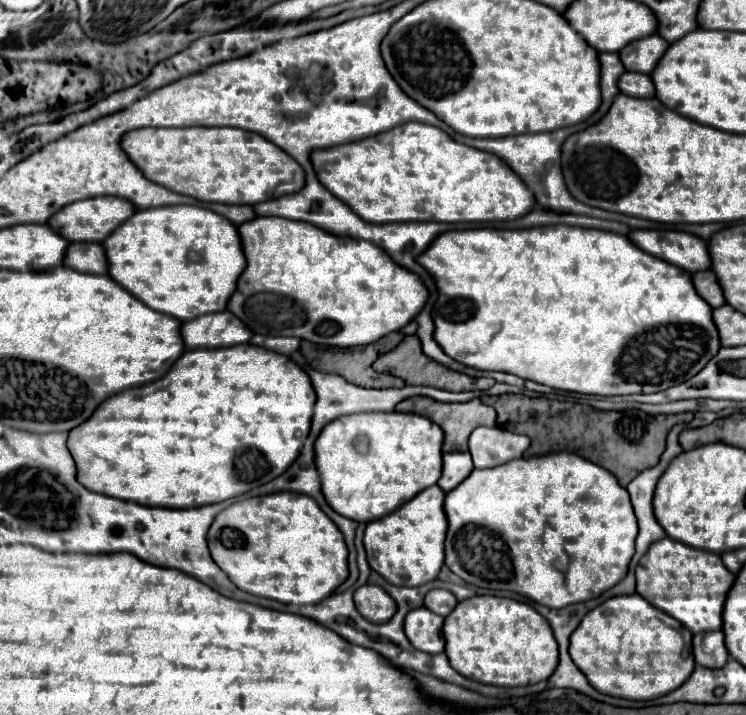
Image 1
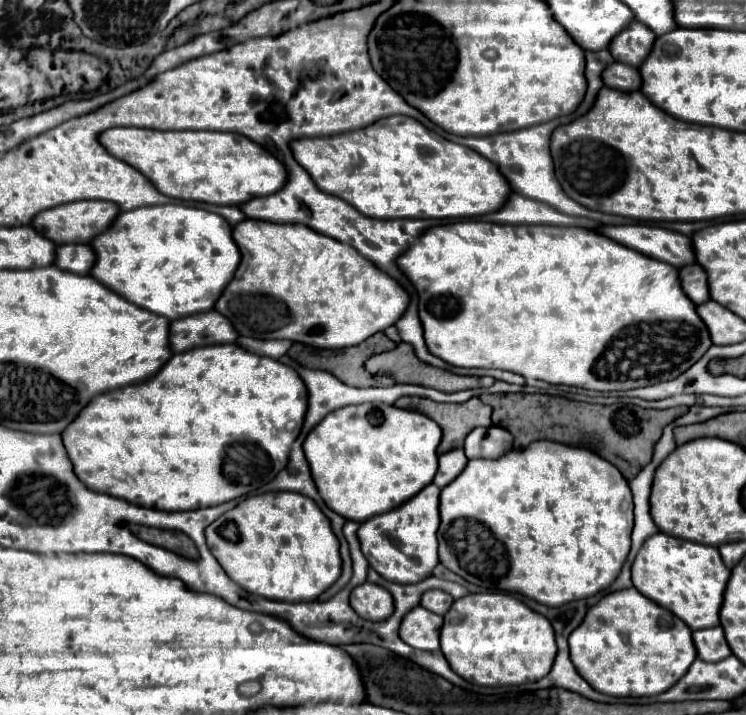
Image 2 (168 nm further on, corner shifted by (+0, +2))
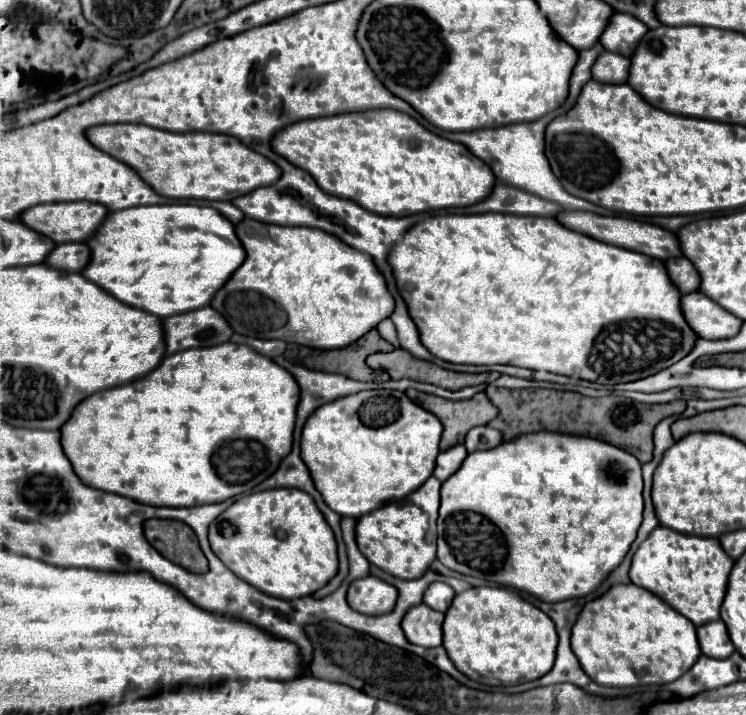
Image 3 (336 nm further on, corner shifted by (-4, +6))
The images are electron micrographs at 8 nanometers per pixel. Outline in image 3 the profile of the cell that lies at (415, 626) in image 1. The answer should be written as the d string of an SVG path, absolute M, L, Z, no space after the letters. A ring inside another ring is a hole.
M418 604L406 612L402 620L402 630L408 642L424 648L434 648L442 646L442 622L442 612L434 612L426 604Z

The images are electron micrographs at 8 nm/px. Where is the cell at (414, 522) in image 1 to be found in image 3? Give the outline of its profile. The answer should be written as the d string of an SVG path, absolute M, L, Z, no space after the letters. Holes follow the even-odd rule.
M430 476L412 496L386 504L358 518L356 522L356 542L366 560L384 572L414 580L430 568L436 560L436 518L440 506L440 482ZM412 500L412 502L410 502Z

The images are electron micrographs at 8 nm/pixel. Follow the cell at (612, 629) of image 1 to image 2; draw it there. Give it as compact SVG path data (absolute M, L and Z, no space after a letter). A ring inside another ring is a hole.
M626 588L604 596L570 634L570 658L580 676L602 694L654 696L674 686L696 660L692 630L638 590Z

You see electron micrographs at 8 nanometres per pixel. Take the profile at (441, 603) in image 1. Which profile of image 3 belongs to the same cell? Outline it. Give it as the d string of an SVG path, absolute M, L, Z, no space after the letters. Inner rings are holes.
M434 582L428 586L428 590L424 592L424 598L422 602L426 606L430 606L432 610L438 610L438 612L446 612L452 598L456 596L456 592L448 586L448 584L442 584L442 582Z

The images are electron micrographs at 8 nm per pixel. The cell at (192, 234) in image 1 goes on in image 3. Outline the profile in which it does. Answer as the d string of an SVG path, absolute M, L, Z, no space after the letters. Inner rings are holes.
M160 204L160 206L134 206L126 210L110 212L100 230L86 242L92 256L82 270L84 278L96 282L102 290L116 300L150 312L158 318L182 314L208 306L212 294L224 286L224 282L244 262L244 248L234 234L234 226L214 208L202 208L194 204Z

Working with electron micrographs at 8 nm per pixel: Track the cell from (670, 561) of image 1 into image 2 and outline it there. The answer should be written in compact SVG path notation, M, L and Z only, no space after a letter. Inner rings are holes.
M654 534L640 548L632 564L632 582L646 598L652 598L656 604L674 610L674 614L684 620L692 630L702 630L720 624L718 610L722 606L722 594L730 570L724 566L718 548L678 540L668 534Z

